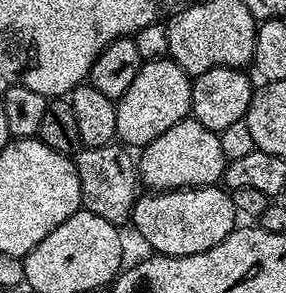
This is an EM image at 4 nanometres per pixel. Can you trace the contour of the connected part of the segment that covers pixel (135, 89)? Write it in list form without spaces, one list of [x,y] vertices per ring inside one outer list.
[[[166,56],[142,61],[139,76],[135,76],[131,88],[127,88],[127,92],[123,92],[123,96],[116,99],[117,115],[115,116],[115,124],[117,125],[117,138],[126,147],[134,148],[133,146],[137,146],[136,148],[143,148],[147,144],[151,144],[151,140],[155,140],[155,136],[163,136],[163,132],[167,132],[167,128],[175,128],[175,124],[186,121],[191,114],[192,87],[189,73],[183,68],[179,68],[179,64],[175,64],[172,58]]]

